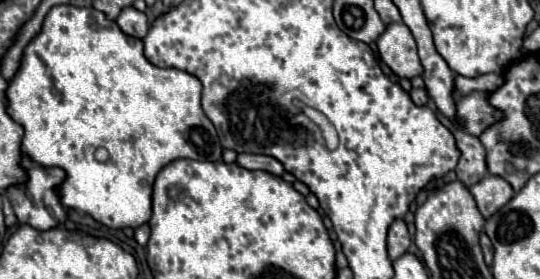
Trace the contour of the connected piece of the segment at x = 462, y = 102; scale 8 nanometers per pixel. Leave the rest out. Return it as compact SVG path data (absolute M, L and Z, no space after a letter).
M469 93L457 101L457 119L463 129L479 137L493 123L503 119L503 113L489 103L489 93Z

